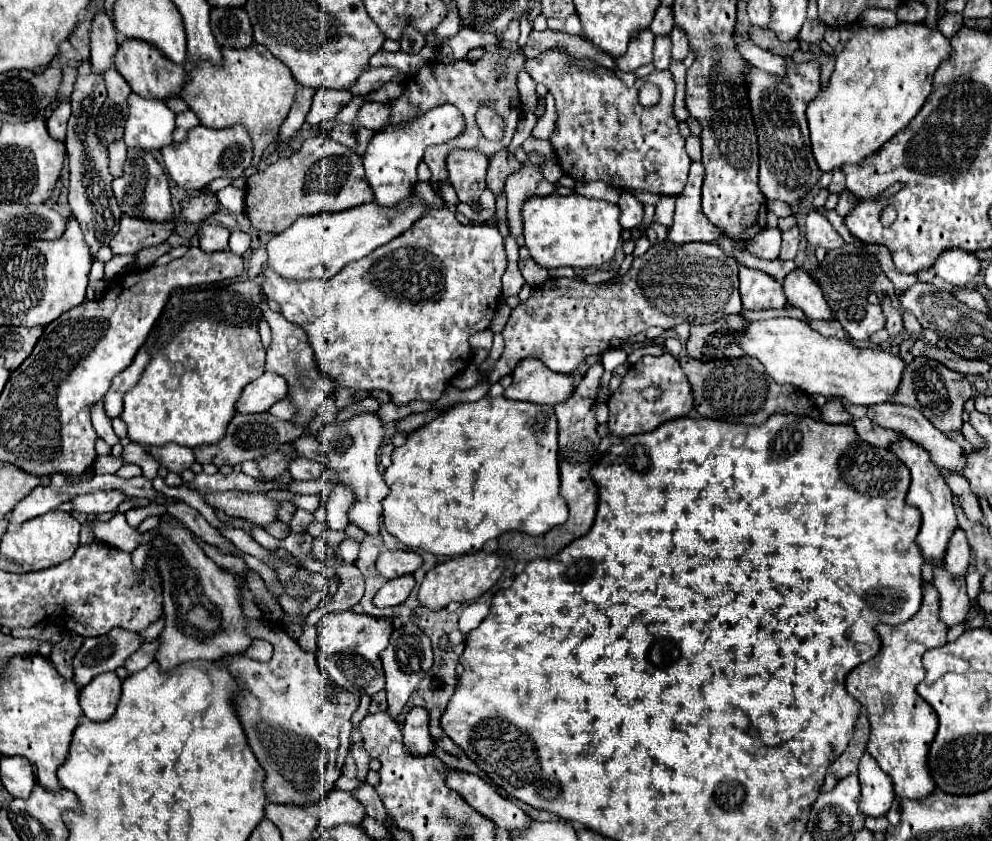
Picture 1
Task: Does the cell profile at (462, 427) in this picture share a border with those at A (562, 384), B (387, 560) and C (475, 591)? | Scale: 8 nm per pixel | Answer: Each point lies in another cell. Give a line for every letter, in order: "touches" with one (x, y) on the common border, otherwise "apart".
A: touches (527, 401)
B: touches (414, 550)
C: touches (460, 555)

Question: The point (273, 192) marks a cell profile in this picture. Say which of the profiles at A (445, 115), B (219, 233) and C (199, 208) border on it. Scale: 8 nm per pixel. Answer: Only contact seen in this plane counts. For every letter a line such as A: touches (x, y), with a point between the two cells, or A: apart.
A: touches (365, 179)
B: apart
C: apart

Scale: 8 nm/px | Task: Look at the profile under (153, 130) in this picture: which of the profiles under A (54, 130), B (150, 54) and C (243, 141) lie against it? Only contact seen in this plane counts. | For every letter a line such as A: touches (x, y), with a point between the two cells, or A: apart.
A: apart
B: touches (148, 97)
C: touches (166, 145)

